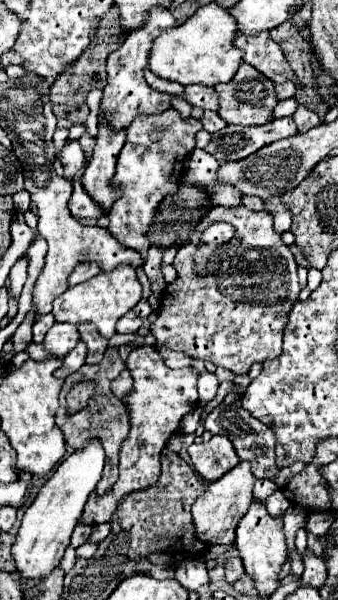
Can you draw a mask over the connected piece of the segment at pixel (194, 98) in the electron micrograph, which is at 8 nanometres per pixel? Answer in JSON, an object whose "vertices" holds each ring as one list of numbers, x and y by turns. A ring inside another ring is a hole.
{"vertices":[[184,86,184,96,192,106,198,108,208,108,208,110,218,110,218,94,214,88,208,86]]}

